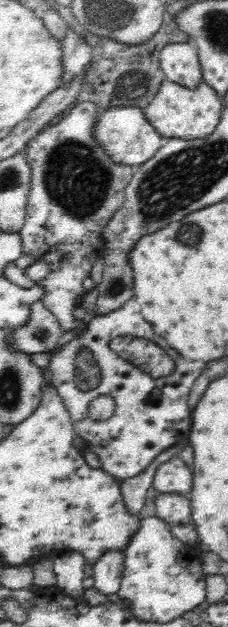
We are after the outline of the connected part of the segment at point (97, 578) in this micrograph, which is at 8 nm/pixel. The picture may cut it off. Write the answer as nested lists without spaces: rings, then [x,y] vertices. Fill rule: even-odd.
[[[110,550],[93,565],[93,586],[106,596],[117,593],[124,574],[125,552]]]

